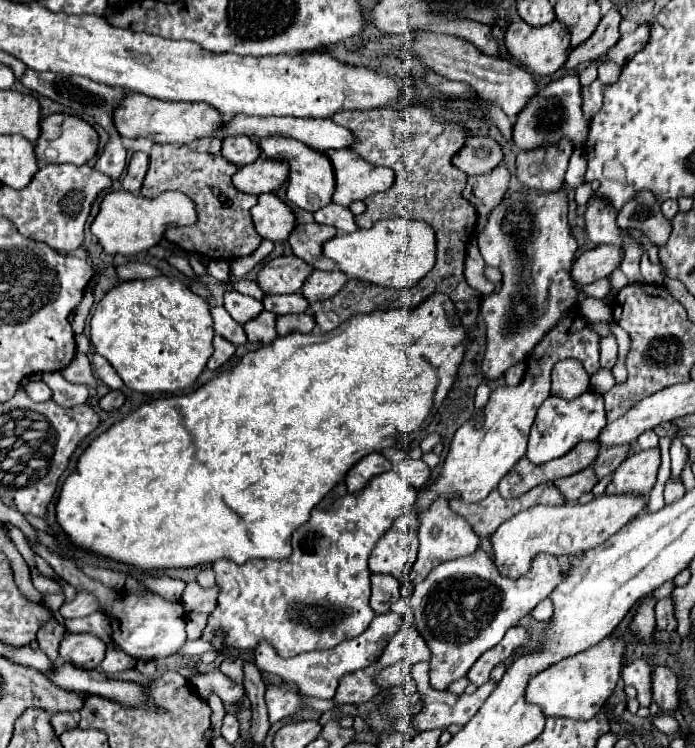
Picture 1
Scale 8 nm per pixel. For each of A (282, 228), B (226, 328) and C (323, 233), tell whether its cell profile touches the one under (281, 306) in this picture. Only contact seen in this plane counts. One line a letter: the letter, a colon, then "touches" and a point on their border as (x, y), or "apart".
A: apart
B: apart
C: apart

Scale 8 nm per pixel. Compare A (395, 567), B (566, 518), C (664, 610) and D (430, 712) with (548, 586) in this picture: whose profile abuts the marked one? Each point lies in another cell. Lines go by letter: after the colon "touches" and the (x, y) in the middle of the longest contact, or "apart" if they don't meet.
A: apart
B: touches (528, 568)
C: apart
D: touches (428, 680)

